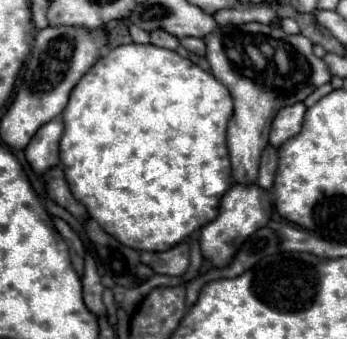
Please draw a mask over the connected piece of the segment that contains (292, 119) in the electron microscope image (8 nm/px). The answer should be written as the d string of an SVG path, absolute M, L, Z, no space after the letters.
M294 103L284 109L280 109L272 121L272 131L270 131L270 145L280 147L284 141L294 137L302 129L302 119L304 119L306 107L304 103Z

